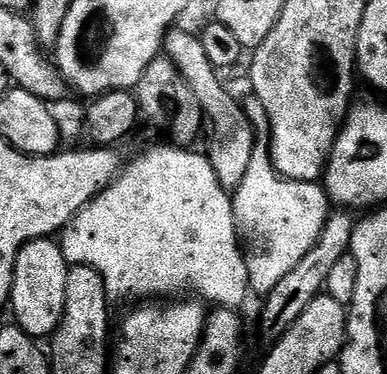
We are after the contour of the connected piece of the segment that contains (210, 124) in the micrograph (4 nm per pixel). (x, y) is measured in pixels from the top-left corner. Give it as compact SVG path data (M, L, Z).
M174 28L168 33L164 47L165 55L168 55L179 72L187 80L187 84L194 91L198 104L204 111L205 135L208 136L208 144L204 154L214 168L219 182L225 190L234 190L241 184L249 169L250 158L256 147L254 132L248 124L245 112L240 108L237 100L226 90L219 78L221 76L206 56L205 47L199 35L190 34L179 28Z

